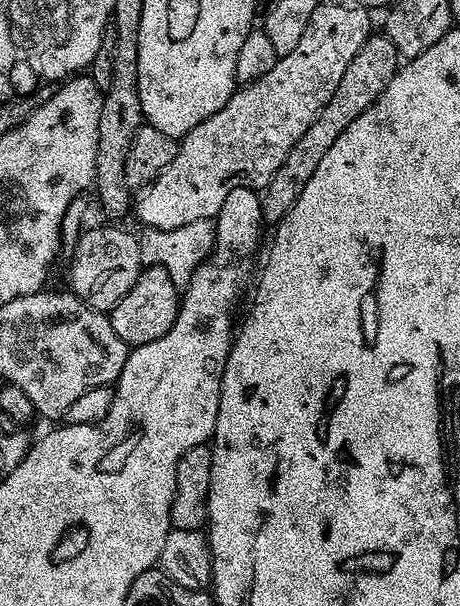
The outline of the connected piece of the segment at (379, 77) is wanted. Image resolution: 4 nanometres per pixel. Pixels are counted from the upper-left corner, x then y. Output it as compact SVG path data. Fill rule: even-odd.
M372 35L367 38L367 42L363 44L361 51L357 51L357 55L353 55L353 65L345 67L345 75L341 75L341 83L337 83L337 94L339 95L359 92L351 97L351 109L339 109L340 98L338 96L331 97L329 103L325 103L325 107L321 107L317 119L313 119L309 131L305 131L305 135L301 135L301 139L297 139L297 143L293 143L289 155L285 155L281 167L277 167L271 182L264 185L261 190L264 222L278 223L290 211L293 203L297 203L297 195L301 195L301 191L305 187L305 183L312 177L313 171L317 171L325 151L329 151L329 147L333 147L333 143L337 143L337 135L341 135L341 131L345 127L349 127L349 123L353 123L353 119L357 119L357 115L366 111L379 98L385 87L389 87L389 83L398 71L400 64L401 58L397 47L393 47L393 43L388 37ZM362 61L364 71L371 73L373 80L379 81L375 86L366 85L365 82L359 81L358 68L356 67L361 66ZM331 121L335 124L332 129Z

